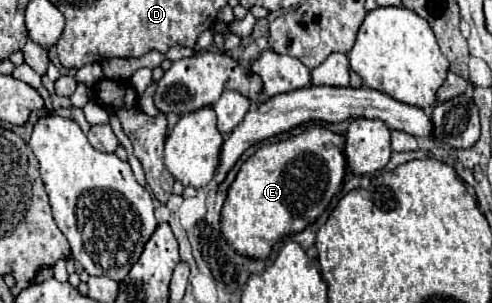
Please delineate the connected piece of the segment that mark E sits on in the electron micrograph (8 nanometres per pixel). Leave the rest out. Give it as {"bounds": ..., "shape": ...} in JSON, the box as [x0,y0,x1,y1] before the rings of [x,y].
{"bounds":[222,125,346,259],"shape":[[[314,125],[290,139],[258,147],[258,151],[242,163],[236,181],[228,191],[228,199],[222,207],[222,235],[228,245],[240,255],[266,259],[276,241],[290,233],[304,231],[310,223],[314,223],[326,211],[332,197],[340,191],[346,171],[344,141],[346,135],[332,133],[322,125]]]}

